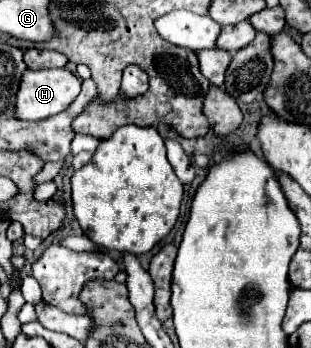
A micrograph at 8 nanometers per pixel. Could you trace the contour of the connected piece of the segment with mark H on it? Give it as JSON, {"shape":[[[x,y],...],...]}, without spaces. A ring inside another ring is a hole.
{"shape":[[[26,69],[20,81],[20,89],[16,93],[16,117],[22,121],[38,121],[56,115],[78,97],[80,85],[82,81],[68,69],[40,69],[40,71]]]}

